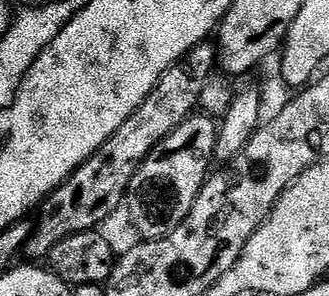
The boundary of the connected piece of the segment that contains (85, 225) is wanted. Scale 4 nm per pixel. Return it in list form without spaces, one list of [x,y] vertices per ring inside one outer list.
[[[207,41],[191,49],[183,59],[168,68],[164,77],[160,77],[156,89],[152,89],[152,93],[144,101],[144,105],[140,105],[140,109],[136,109],[136,113],[132,113],[132,117],[128,117],[128,121],[124,121],[124,125],[120,125],[120,129],[112,133],[110,140],[92,158],[81,163],[50,194],[49,199],[41,204],[42,216],[39,217],[38,224],[33,224],[30,239],[24,248],[25,254],[34,258],[31,260],[45,260],[51,249],[60,245],[60,241],[76,233],[101,228],[105,219],[113,217],[114,210],[121,203],[123,206],[131,190],[130,182],[137,177],[138,170],[143,170],[148,153],[152,153],[152,149],[160,145],[164,137],[171,135],[185,119],[199,110],[198,102],[200,92],[204,90],[204,81],[215,74],[217,62],[215,44]]]

